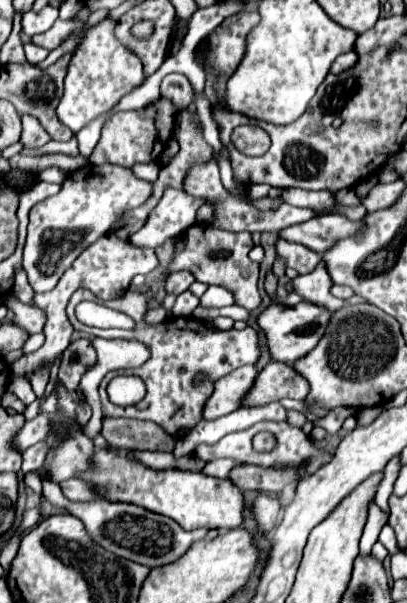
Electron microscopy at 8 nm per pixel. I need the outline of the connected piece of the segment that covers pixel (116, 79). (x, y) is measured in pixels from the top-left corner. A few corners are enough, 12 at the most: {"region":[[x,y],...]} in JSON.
{"region":[[56,20],[32,42],[82,36],[58,120],[80,132],[146,80],[118,20]]}

